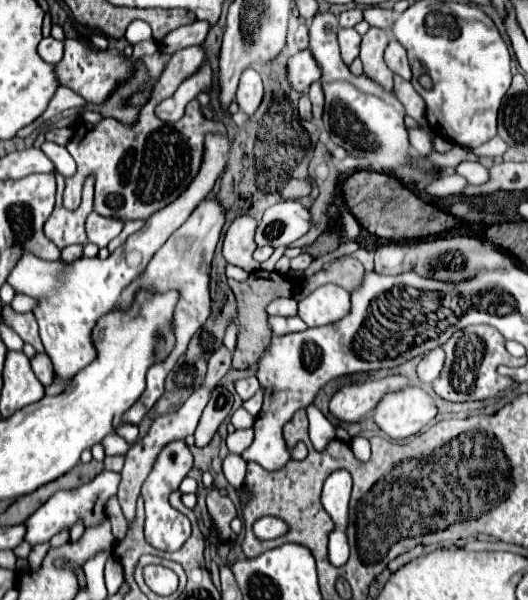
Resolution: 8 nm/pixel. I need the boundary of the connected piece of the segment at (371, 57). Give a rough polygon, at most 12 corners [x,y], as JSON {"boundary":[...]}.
{"boundary":[[370,27],[362,37],[364,75],[392,91],[392,71],[384,63],[388,37]]}

